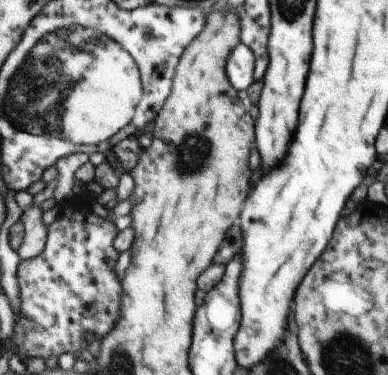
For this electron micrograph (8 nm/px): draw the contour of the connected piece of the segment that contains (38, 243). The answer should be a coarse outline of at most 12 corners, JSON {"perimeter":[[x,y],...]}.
{"perimeter":[[39,207],[24,209],[24,237],[18,250],[27,259],[41,255],[47,231]]}

